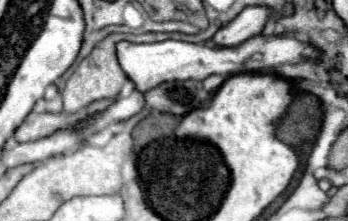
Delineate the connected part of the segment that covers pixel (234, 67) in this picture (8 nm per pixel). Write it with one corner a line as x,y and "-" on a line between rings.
254,36
238,48
214,48
208,44
190,44
180,40
164,40
154,44
118,42
116,56
122,72
134,82
136,90
146,92
162,82
172,82
172,80
204,80
210,74
230,76
248,70
264,70
282,64
296,64
306,58
316,58
318,50
290,36
270,36
270,38

